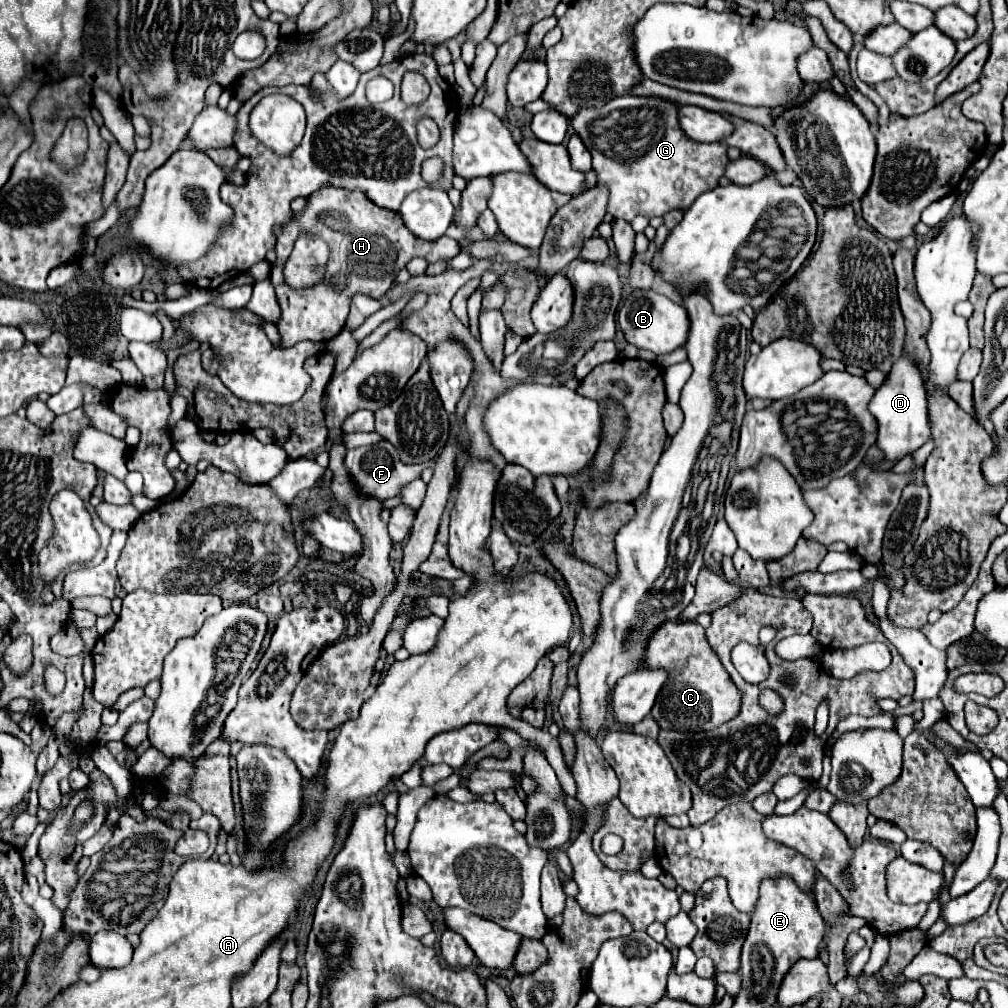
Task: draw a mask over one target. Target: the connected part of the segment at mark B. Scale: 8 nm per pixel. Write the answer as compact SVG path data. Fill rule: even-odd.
M637 289L637 291L629 293L619 305L617 323L619 323L627 343L631 343L639 349L653 351L655 355L671 353L673 349L681 347L689 335L689 317L687 317L685 307L673 303L671 299L667 299L665 295L659 295L655 291Z

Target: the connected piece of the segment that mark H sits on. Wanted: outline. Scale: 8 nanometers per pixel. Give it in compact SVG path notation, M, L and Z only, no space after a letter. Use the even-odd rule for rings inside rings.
M325 187L315 191L307 199L307 207L297 213L297 217L283 227L277 239L277 261L271 267L271 283L281 305L281 321L277 329L281 333L281 343L293 347L299 341L331 341L341 333L345 319L349 315L349 305L353 295L369 295L381 299L395 281L395 275L413 257L425 257L429 263L437 259L451 259L461 249L455 239L441 237L433 243L417 239L403 223L399 213L377 207L361 191L349 191L341 187ZM301 231L311 231L323 237L331 247L331 259L327 263L325 279L307 291L291 289L283 279L283 265L293 251L293 243Z

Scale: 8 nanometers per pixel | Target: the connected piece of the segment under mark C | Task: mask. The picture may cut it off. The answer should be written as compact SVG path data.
M669 621L661 623L645 645L643 667L659 667L669 673L665 687L661 689L653 719L661 729L673 731L709 731L731 721L741 707L741 695L731 683L725 667L719 663L715 651L705 643L705 629L697 621Z

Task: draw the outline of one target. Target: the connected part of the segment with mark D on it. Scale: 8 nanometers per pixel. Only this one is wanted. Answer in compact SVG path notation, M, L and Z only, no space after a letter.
M901 355L901 359L891 367L885 385L877 389L873 401L869 403L869 411L879 421L877 447L881 449L885 461L899 461L929 441L931 433L927 421L925 385L919 367L915 367L915 361L909 355Z

